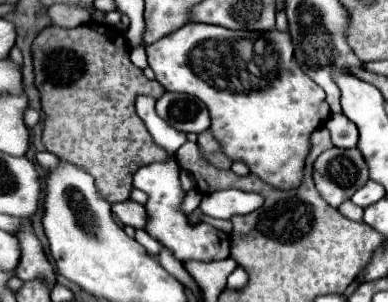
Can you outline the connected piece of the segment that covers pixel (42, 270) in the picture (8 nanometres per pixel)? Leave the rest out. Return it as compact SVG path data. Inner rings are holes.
M22 226L22 230L18 230L16 234L18 242L20 242L20 262L16 266L16 276L20 280L34 280L34 278L48 278L50 284L56 282L54 276L54 268L48 262L40 240L36 238L36 234L32 232L30 226Z

